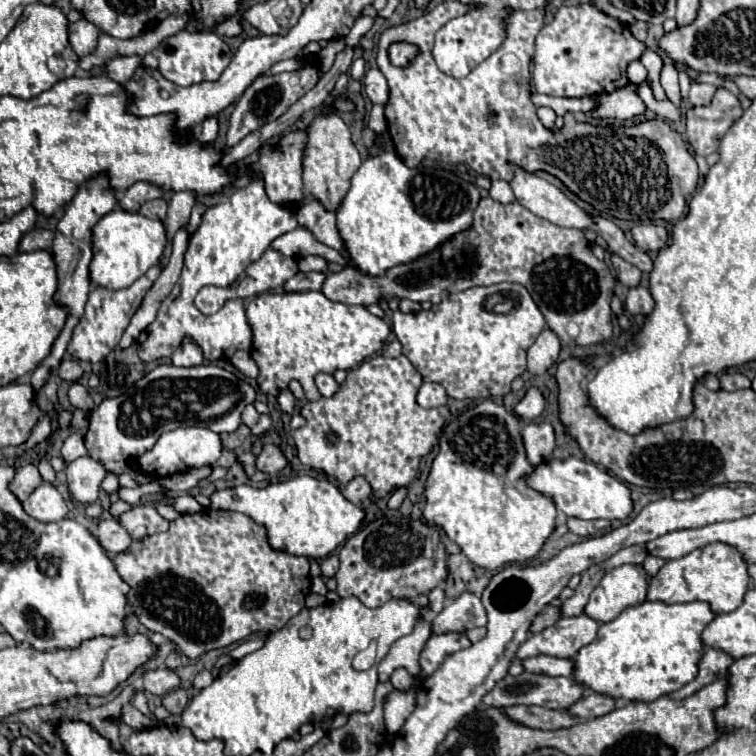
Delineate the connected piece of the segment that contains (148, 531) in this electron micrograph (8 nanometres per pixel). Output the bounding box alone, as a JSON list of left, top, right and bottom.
[119,504,169,540]

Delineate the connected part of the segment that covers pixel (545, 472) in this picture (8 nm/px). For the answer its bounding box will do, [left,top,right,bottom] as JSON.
[525,458,633,520]

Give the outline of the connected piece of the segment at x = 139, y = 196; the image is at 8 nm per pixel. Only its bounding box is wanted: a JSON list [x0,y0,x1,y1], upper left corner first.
[119,182,163,212]

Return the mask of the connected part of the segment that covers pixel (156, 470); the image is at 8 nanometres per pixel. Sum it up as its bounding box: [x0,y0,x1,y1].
[139,426,223,478]

